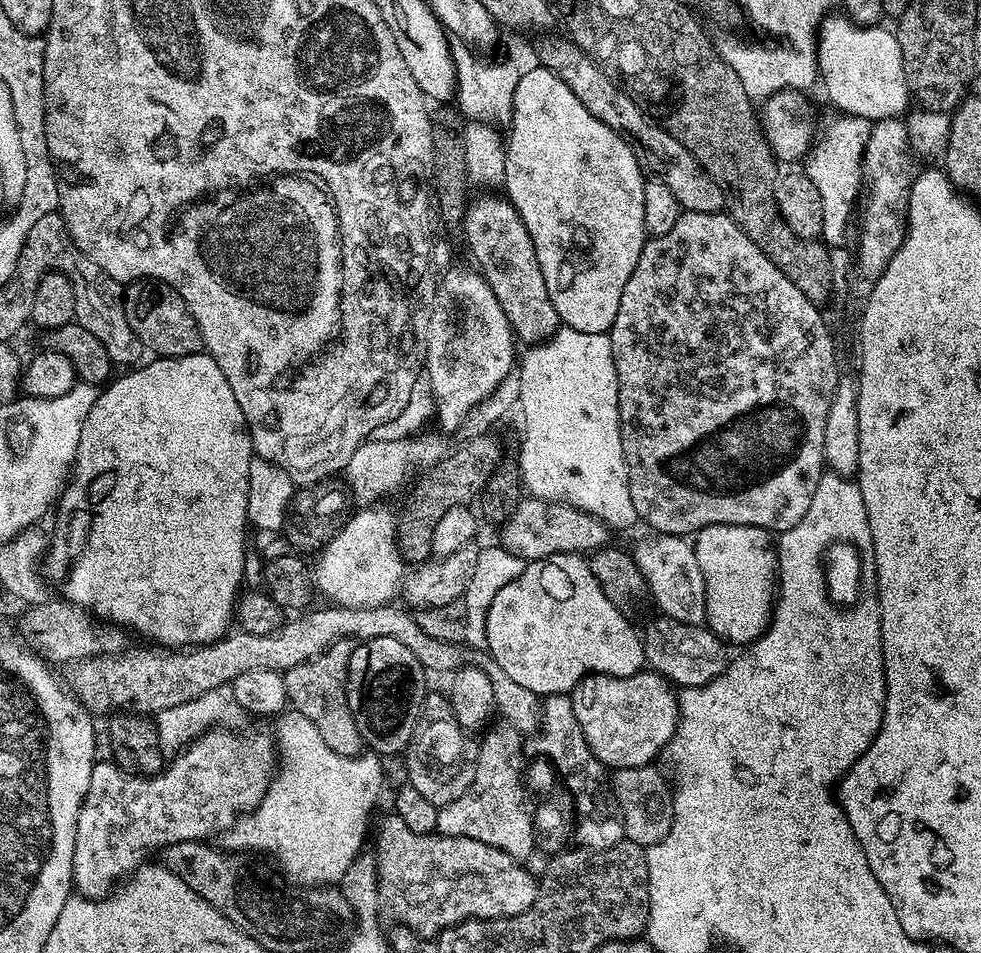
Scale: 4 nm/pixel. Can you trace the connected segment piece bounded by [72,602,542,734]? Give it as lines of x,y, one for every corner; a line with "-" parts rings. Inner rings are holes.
389,602
379,604
373,608
313,607
311,610
297,615
300,616
297,620
290,621
291,619
289,619
280,631
272,634
250,634
249,632
232,630
221,640
215,640
212,644
192,646
187,650
169,650
163,646
144,646
148,648
130,649
131,647
129,647
115,656
91,656
89,662
82,659
72,666
72,671
75,673
74,696
75,699
80,701
82,707
94,716
98,716
98,714
106,714
105,716
111,714
155,714
162,710
170,710
170,706
182,706
182,702
190,702
215,688
231,685
232,680
238,678
238,674
246,674
246,670
274,670
281,674
286,673
294,666
314,659
318,654
325,652
331,644
339,640
363,642
370,638
394,638
397,642
402,642
402,646
406,646
410,650
410,654
414,654
414,658
418,658
420,665
429,673
445,672
445,674
451,674
456,669
468,665
482,670
482,674
486,674
486,678
490,678
490,686
494,689
496,711
502,717
503,723
514,726
521,734
529,734
528,732
541,727
541,697
534,695
530,690
526,690
526,686
514,682
514,678
506,675
506,670
502,670
502,666
498,666
498,662
494,662
494,658
487,650
482,648
471,649
463,643
451,644
446,640
431,637
426,630
422,630
422,626
418,626
415,615
411,611
408,611
409,613
403,612
402,609
395,608
396,606
395,603

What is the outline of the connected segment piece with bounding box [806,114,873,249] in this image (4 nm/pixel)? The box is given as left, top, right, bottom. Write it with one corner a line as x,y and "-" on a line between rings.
844,114
839,118
841,120
836,124
836,132
830,133
828,140
817,139
806,157
808,177
810,182
814,182
814,187
822,198
822,230
819,239
833,249
843,246
844,235
848,232
848,222
854,218
852,207
855,204
857,207
858,197
862,192
864,151
873,125
873,121
861,116

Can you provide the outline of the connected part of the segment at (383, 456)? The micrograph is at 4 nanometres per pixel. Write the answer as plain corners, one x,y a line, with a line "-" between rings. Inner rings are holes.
415,434
407,440
400,441
374,441
367,439
354,450
350,462
342,471
342,480
346,485
351,499
356,500
357,505
372,506
383,496
396,492
404,484
404,479
411,474
415,468
427,470
434,464
440,463
446,455
444,440
440,436
424,436

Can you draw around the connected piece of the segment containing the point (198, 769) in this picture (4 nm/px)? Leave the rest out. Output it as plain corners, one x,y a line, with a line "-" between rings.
217,726
204,735
198,737
197,740
192,741
187,748
183,749
175,757
176,760
167,765
163,772
157,776
132,776
128,772
123,772
115,762
107,762
108,764
100,764
101,762
93,763
92,773
90,774
90,786
84,795
84,801
80,807
78,814
78,822
76,823
76,837
74,838
74,858
72,859
72,883
75,891
81,896
89,898
103,898
113,891
114,885
117,882
123,881
125,877
136,871
141,864
145,863
147,852
154,848
163,850
169,844
174,842
186,842
187,840
202,840
207,841
208,836
212,836
215,832
224,832
236,820
236,815
239,812
244,814
249,813
253,808
260,804
262,798
266,794
269,783
274,775
274,744
271,739
268,740
264,736
239,736
236,732
223,732
223,727

